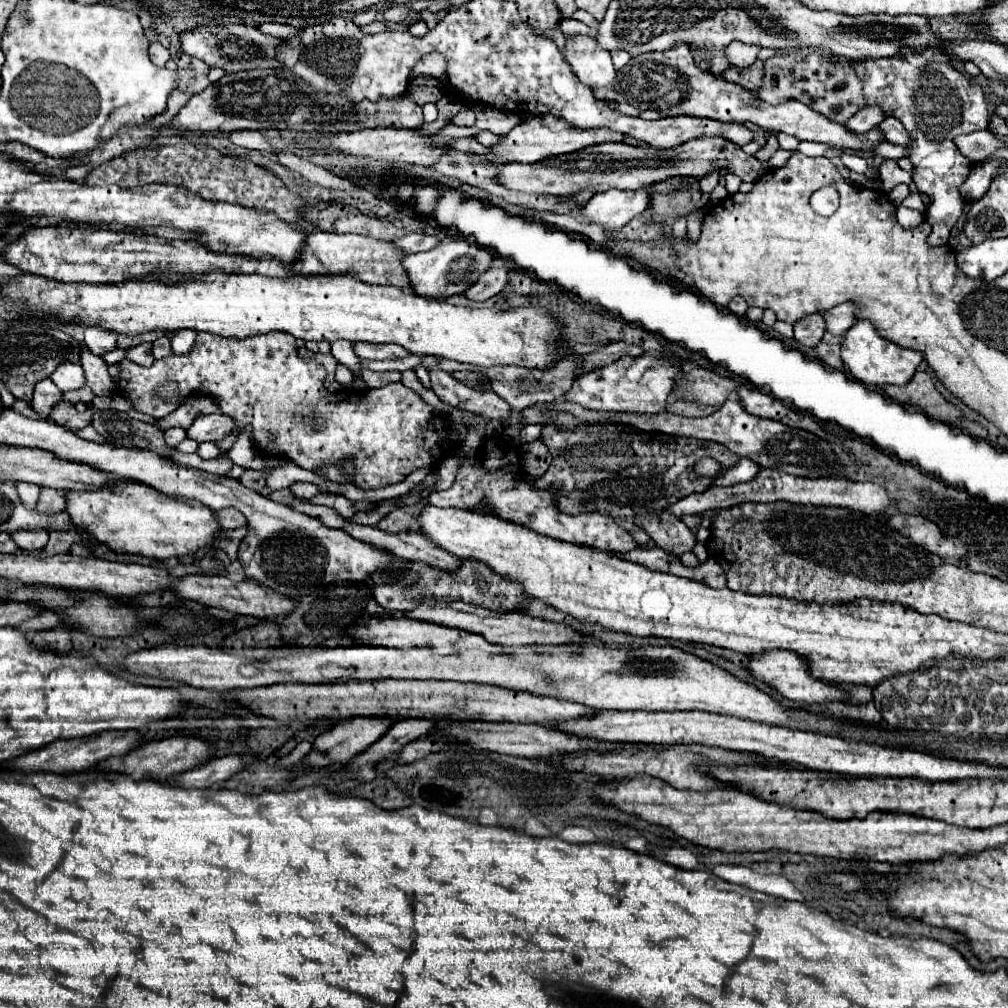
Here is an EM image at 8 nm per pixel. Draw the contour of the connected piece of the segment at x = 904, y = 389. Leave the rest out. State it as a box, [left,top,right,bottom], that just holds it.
[883,372,961,424]

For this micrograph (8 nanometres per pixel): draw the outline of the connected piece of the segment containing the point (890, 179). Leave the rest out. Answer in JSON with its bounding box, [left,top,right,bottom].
[879,160,911,194]

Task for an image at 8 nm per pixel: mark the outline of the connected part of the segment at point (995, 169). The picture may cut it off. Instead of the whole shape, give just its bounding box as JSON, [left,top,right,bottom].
[963,160,1005,202]

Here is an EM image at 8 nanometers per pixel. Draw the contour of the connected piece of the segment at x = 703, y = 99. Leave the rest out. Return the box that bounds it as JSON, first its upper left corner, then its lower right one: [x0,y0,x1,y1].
[663,42,885,152]

